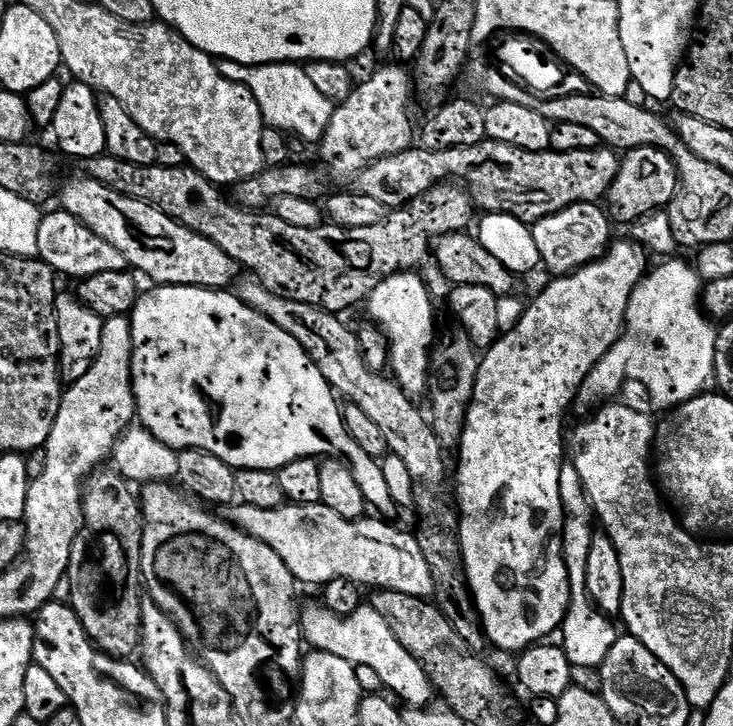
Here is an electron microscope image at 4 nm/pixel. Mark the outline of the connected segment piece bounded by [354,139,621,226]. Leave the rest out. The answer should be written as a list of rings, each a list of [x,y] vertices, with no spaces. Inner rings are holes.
[[[490,139],[478,146],[437,152],[413,146],[402,154],[387,156],[366,166],[366,170],[356,177],[354,188],[382,202],[382,206],[389,210],[395,210],[411,204],[435,184],[456,181],[467,188],[473,205],[481,213],[506,214],[531,226],[537,220],[558,214],[575,204],[603,201],[612,189],[614,178],[618,178],[620,161],[621,157],[607,146],[569,152],[531,152]]]

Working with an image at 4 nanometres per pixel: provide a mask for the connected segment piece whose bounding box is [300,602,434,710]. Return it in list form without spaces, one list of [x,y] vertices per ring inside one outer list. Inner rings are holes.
[[[316,602],[301,611],[300,627],[305,641],[315,651],[334,654],[337,658],[346,658],[346,662],[351,664],[361,664],[378,670],[385,689],[397,701],[405,700],[412,710],[424,710],[431,702],[432,694],[434,695],[432,680],[416,661],[414,654],[410,654],[410,650],[406,650],[406,646],[402,646],[402,642],[394,638],[394,630],[386,626],[386,618],[382,618],[378,610],[371,606],[362,606],[354,614],[339,616],[325,608],[323,603]]]

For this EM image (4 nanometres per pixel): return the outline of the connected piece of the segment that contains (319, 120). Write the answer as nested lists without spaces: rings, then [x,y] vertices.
[[[220,60],[220,72],[230,82],[238,82],[254,94],[258,106],[262,110],[262,118],[269,128],[277,128],[279,132],[297,136],[300,140],[312,146],[319,145],[324,137],[330,118],[333,116],[335,105],[319,89],[311,86],[296,88],[296,76],[298,80],[298,68],[291,64],[239,64],[233,60]]]

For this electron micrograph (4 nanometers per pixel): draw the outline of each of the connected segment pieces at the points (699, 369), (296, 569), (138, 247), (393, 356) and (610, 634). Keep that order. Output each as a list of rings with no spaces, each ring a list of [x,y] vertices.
[[[668,260],[655,268],[656,265],[638,282],[634,294],[630,296],[624,319],[624,332],[618,342],[614,342],[612,349],[598,361],[586,382],[582,382],[580,392],[576,396],[576,404],[579,407],[588,408],[591,404],[607,405],[619,397],[616,395],[623,390],[624,384],[637,384],[648,391],[648,400],[654,407],[671,410],[707,393],[715,381],[717,329],[712,328],[713,321],[702,311],[700,273],[689,261],[687,264],[684,260]]]
[[[243,502],[229,507],[227,519],[246,534],[266,542],[301,584],[323,586],[331,580],[349,580],[368,590],[383,590],[431,597],[436,590],[434,574],[422,546],[411,531],[403,532],[384,518],[347,520],[334,514],[325,504],[289,504],[274,510],[262,510]]]
[[[80,174],[65,184],[63,181],[58,200],[59,196],[59,207],[63,211],[78,217],[98,234],[98,238],[106,238],[110,246],[122,250],[128,265],[141,277],[149,276],[153,285],[181,284],[191,288],[228,290],[237,283],[238,266],[226,250],[214,246],[210,238],[202,238],[202,234],[174,222],[174,218],[162,214],[162,210],[138,202],[138,198],[118,194],[118,190],[102,186],[102,182],[92,180],[87,174]]]
[[[419,271],[399,272],[393,276],[387,276],[377,288],[368,296],[366,309],[370,315],[371,323],[384,331],[384,337],[388,340],[390,349],[390,368],[394,373],[394,379],[407,396],[420,398],[420,395],[429,391],[430,361],[433,359],[436,336],[436,312],[432,309],[432,296],[424,285]]]
[[[569,515],[564,522],[564,547],[576,553],[567,557],[568,561],[568,581],[570,582],[570,590],[572,591],[572,601],[568,603],[568,612],[564,616],[562,625],[562,633],[564,632],[564,641],[562,647],[568,660],[572,663],[573,669],[592,668],[599,669],[600,664],[606,658],[606,654],[610,654],[610,646],[614,646],[618,629],[615,628],[613,621],[599,611],[593,604],[588,591],[586,590],[586,535],[584,531],[588,528],[588,524],[580,516]]]

